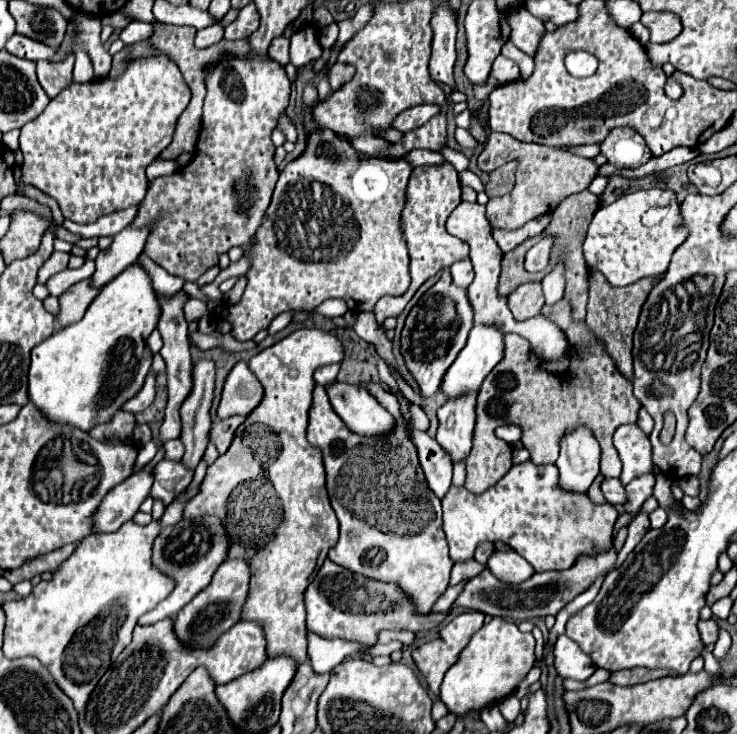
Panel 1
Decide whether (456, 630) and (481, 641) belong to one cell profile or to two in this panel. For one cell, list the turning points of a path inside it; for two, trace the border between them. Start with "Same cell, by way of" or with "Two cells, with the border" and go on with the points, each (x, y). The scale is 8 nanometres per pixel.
Two cells, with the border (442, 684), (446, 672), (455, 662), (455, 659), (457, 659), (457, 655), (460, 655), (460, 652), (466, 648), (472, 636), (480, 630), (483, 624)

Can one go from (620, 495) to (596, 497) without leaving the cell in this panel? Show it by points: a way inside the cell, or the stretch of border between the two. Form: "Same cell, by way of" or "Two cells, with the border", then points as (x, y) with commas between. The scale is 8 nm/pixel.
Two cells, with the border (605, 477), (604, 480), (602, 480), (602, 484), (600, 484), (600, 488), (602, 488), (602, 494), (604, 494), (604, 498), (606, 498), (607, 503)

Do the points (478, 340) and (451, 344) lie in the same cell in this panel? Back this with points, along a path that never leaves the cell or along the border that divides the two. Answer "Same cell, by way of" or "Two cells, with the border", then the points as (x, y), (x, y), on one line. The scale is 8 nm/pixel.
Two cells, with the border (440, 391), (444, 374), (466, 345), (469, 333), (475, 325)

